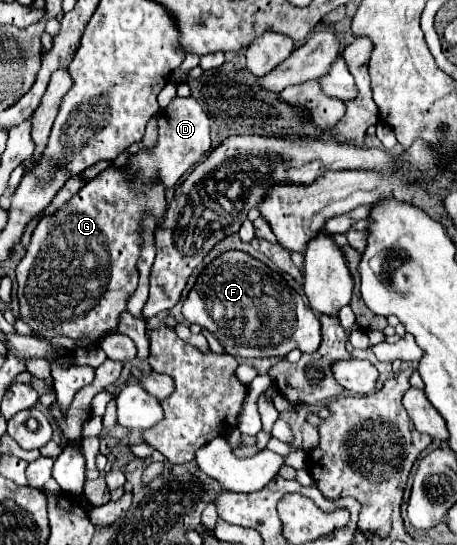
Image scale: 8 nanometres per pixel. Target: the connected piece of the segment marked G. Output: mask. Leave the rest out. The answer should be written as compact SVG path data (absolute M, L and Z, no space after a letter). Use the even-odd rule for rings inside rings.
M108 167L100 171L70 201L66 201L60 211L38 221L32 241L26 247L26 255L16 267L20 319L30 325L36 337L52 339L64 335L74 341L88 341L90 345L114 331L120 323L120 315L126 311L126 301L138 285L136 263L144 247L144 215L156 219L158 231L166 219L166 207L162 189L150 193L150 197L134 197L128 193L126 181L122 181L122 169Z

